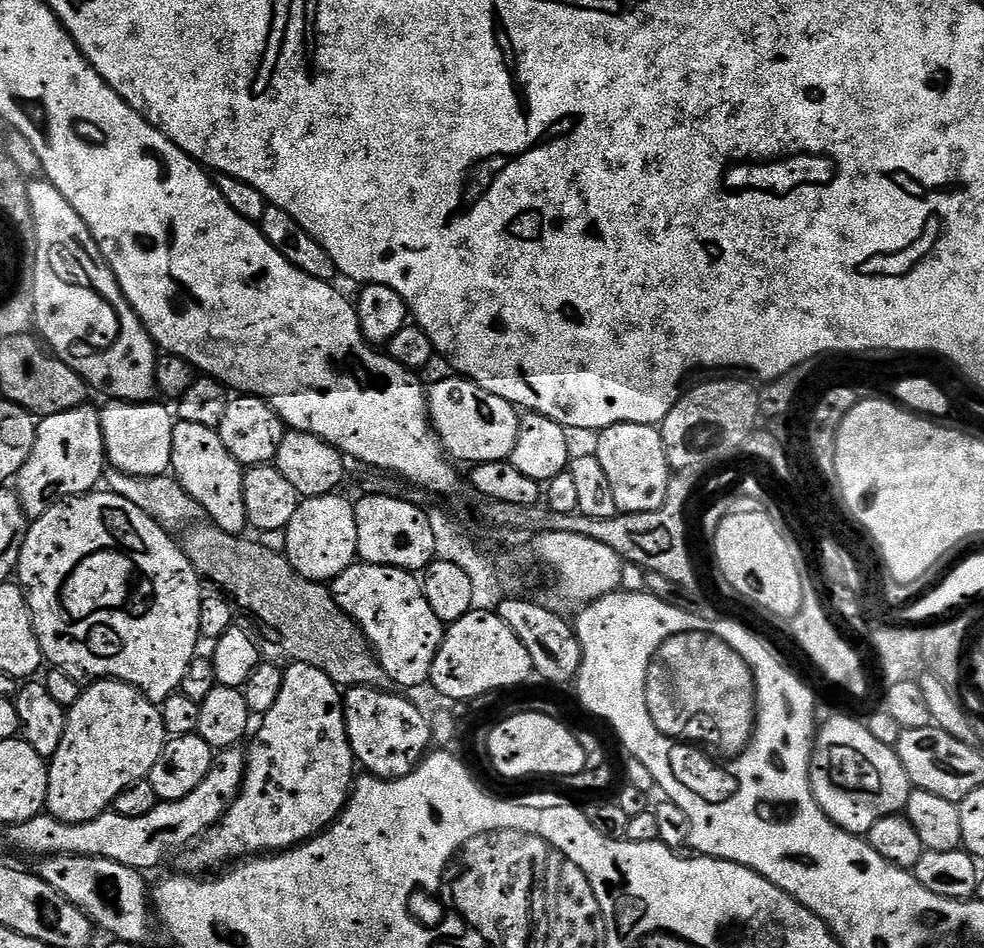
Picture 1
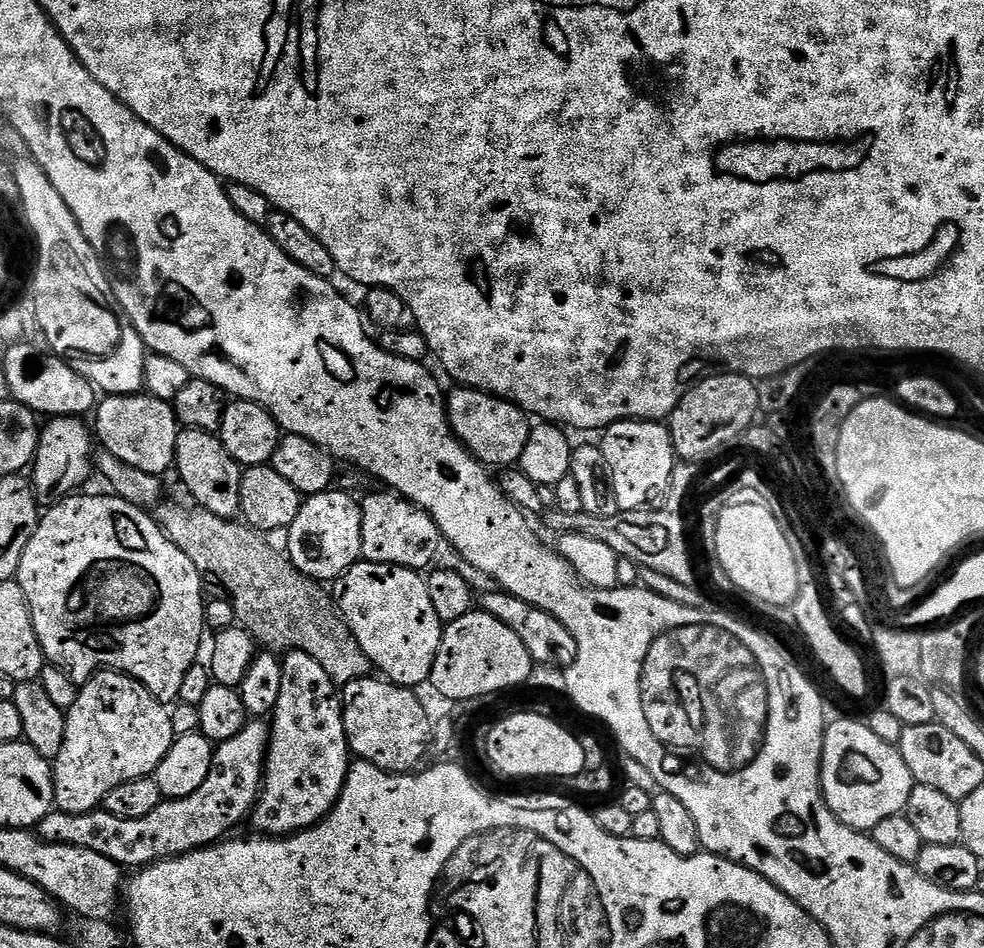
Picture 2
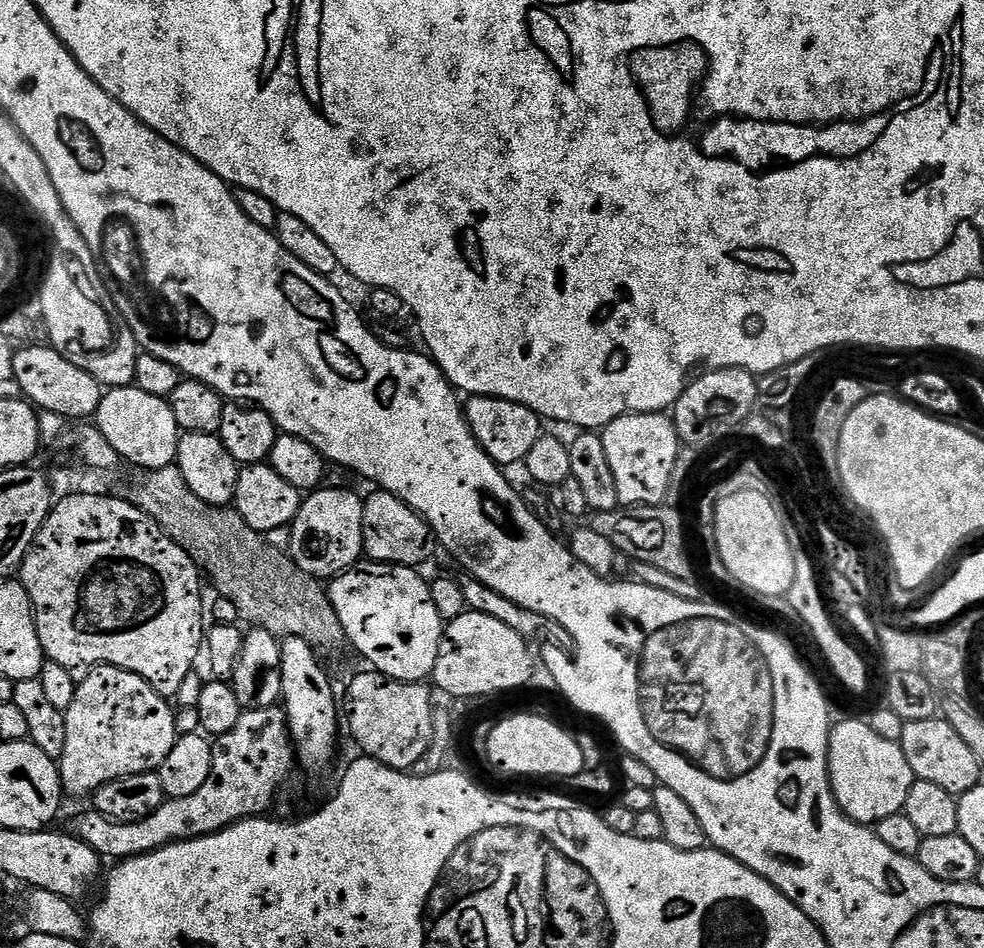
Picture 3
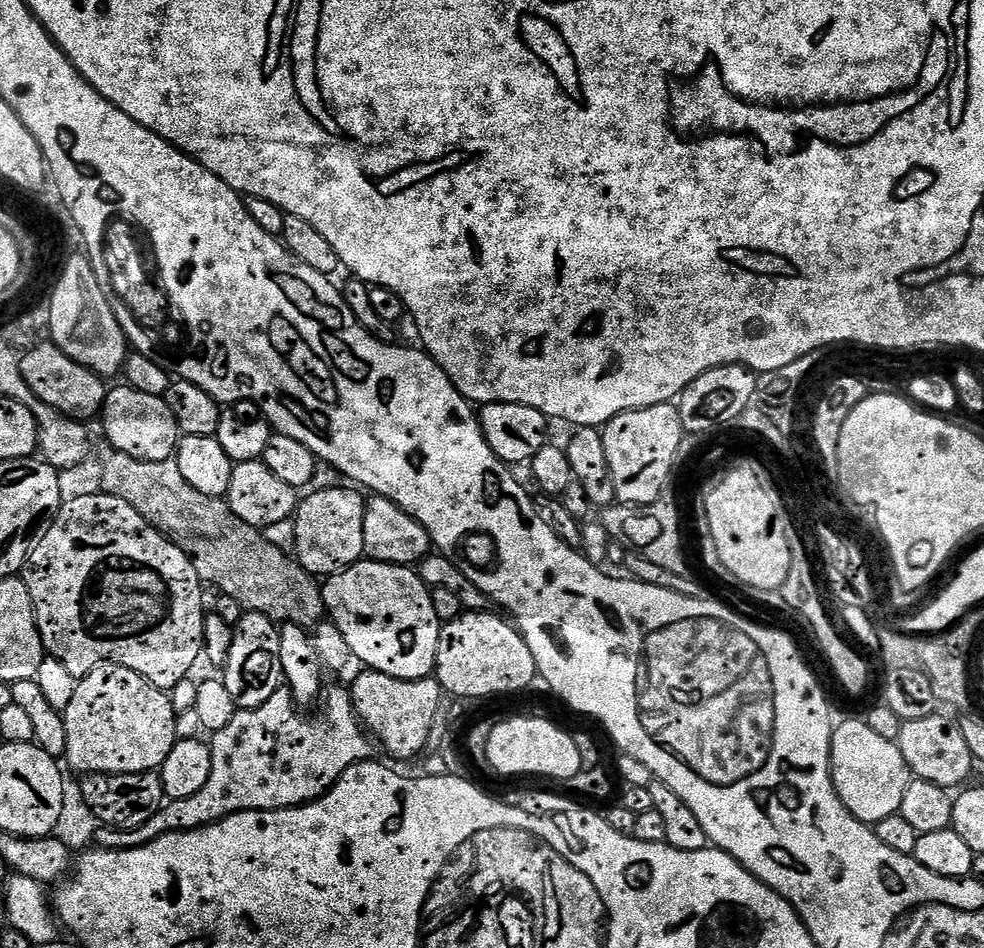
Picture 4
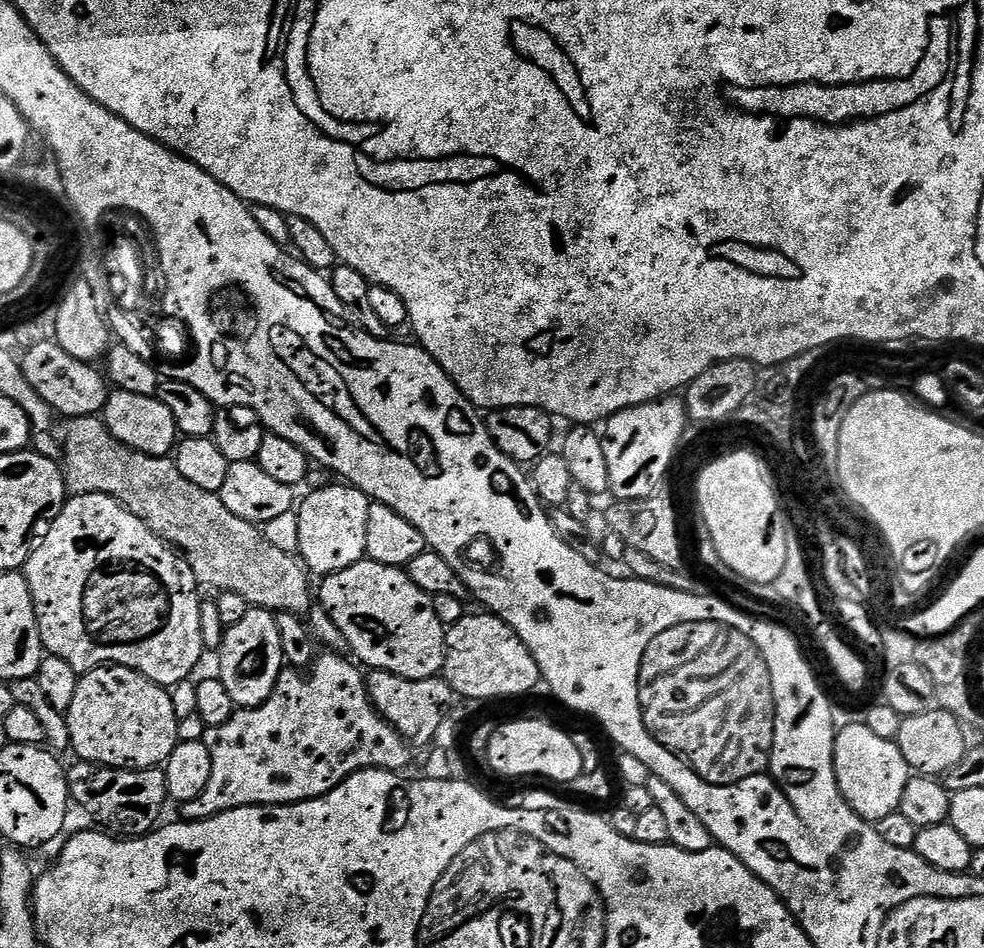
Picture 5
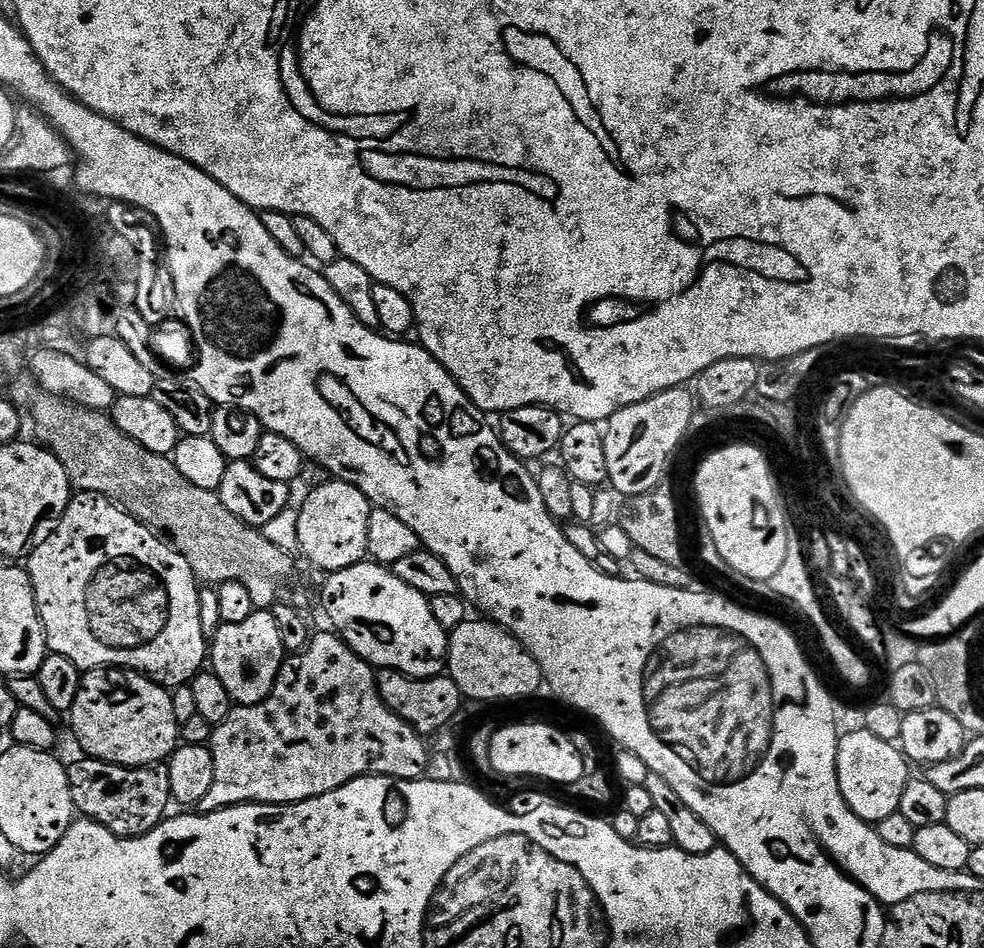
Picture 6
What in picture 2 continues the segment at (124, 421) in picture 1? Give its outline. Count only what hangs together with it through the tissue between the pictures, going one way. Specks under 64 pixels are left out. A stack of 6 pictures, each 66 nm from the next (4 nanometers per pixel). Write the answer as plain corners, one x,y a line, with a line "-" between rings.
147,394
134,396
110,396
105,395
97,403
94,409
96,416
96,428
94,424
94,436
99,447
105,452
114,454
114,458
122,458
126,466
134,466
138,470
146,470
146,474
154,474
163,477
167,468
171,469
176,463
176,437
178,425
176,411
172,409
167,400
159,400

